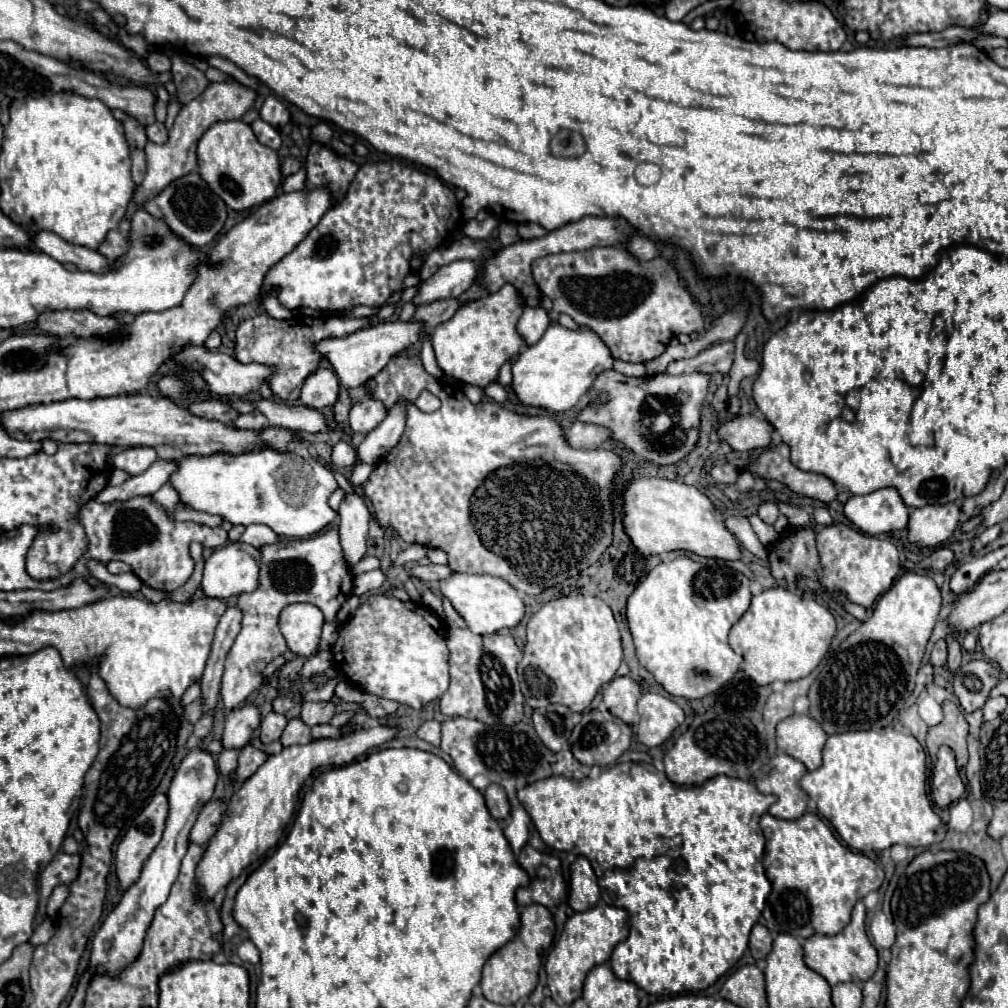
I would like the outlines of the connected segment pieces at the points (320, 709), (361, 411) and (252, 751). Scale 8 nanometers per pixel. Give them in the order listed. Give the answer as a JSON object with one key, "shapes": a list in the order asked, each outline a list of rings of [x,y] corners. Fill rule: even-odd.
{"shapes":[[[[330,701],[328,703],[302,703],[300,719],[308,727],[314,727],[320,723],[330,723],[332,715],[334,715],[334,705]]],[[[366,397],[364,401],[356,403],[350,409],[348,425],[354,435],[368,435],[370,431],[374,431],[374,427],[378,427],[378,423],[382,423],[384,417],[386,417],[384,405],[380,401]]],[[[246,745],[240,751],[238,757],[238,769],[236,769],[236,779],[242,783],[246,781],[250,775],[254,775],[254,771],[258,771],[258,767],[268,759],[268,755],[264,755],[260,749]]]]}

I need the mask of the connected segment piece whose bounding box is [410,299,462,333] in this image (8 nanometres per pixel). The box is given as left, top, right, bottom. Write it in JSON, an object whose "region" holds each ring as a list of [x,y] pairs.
{"region":[[[458,299],[434,301],[434,303],[430,303],[430,305],[418,307],[418,309],[414,311],[414,315],[412,315],[410,321],[420,321],[420,323],[424,323],[422,329],[424,329],[424,333],[428,333],[432,327],[448,321],[448,319],[456,313],[456,309],[458,309],[460,305],[462,305],[462,303],[460,303]]]}

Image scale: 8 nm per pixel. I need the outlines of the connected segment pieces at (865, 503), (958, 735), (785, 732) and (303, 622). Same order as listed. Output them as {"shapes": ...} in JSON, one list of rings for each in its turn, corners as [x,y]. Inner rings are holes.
{"shapes":[[[[896,489],[854,495],[844,503],[844,517],[866,535],[890,533],[908,525],[908,507]]],[[[952,701],[942,703],[944,719],[942,723],[928,729],[926,735],[926,747],[930,751],[930,757],[938,753],[940,745],[948,745],[956,753],[958,767],[962,769],[968,763],[968,751],[966,751],[966,737],[968,737],[968,723],[964,719],[964,713],[960,707]]],[[[788,717],[776,727],[776,743],[778,749],[798,761],[802,761],[810,771],[822,765],[822,747],[828,735],[822,731],[814,719],[804,717]]],[[[292,603],[280,613],[280,631],[292,653],[310,657],[318,651],[324,615],[312,603]]]]}

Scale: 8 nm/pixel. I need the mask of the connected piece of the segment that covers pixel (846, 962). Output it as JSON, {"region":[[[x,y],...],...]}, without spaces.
{"region":[[[862,901],[856,903],[852,911],[852,921],[838,935],[832,935],[832,937],[812,935],[810,939],[804,941],[802,947],[804,947],[804,963],[812,971],[818,971],[818,975],[822,975],[830,983],[830,987],[834,987],[836,983],[848,983],[848,981],[864,983],[874,975],[878,967],[876,949],[866,935],[866,909]]]}

